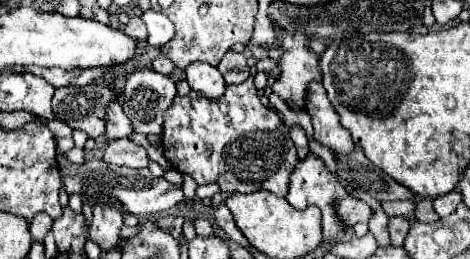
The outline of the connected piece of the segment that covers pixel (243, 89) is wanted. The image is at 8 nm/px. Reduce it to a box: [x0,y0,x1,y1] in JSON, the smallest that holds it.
[161,76,299,196]

